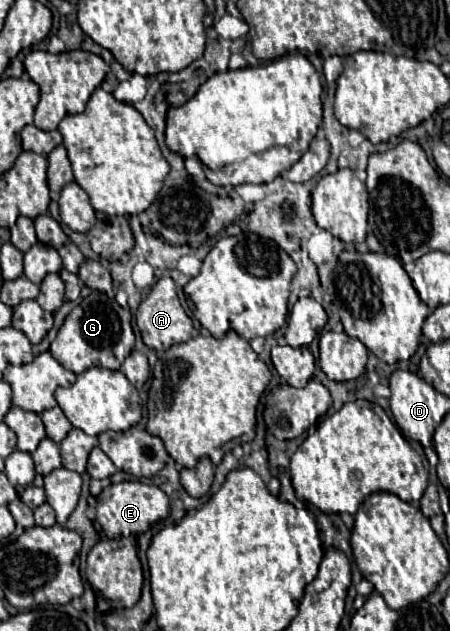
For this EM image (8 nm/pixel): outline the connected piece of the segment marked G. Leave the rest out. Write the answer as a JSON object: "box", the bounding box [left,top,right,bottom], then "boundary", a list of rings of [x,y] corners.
{"box":[50,292,134,374],"boundary":[[[92,292],[66,316],[56,340],[50,344],[52,356],[74,374],[80,374],[90,366],[118,370],[132,350],[134,332],[130,310],[122,308],[116,300],[106,298],[102,292]]]}

